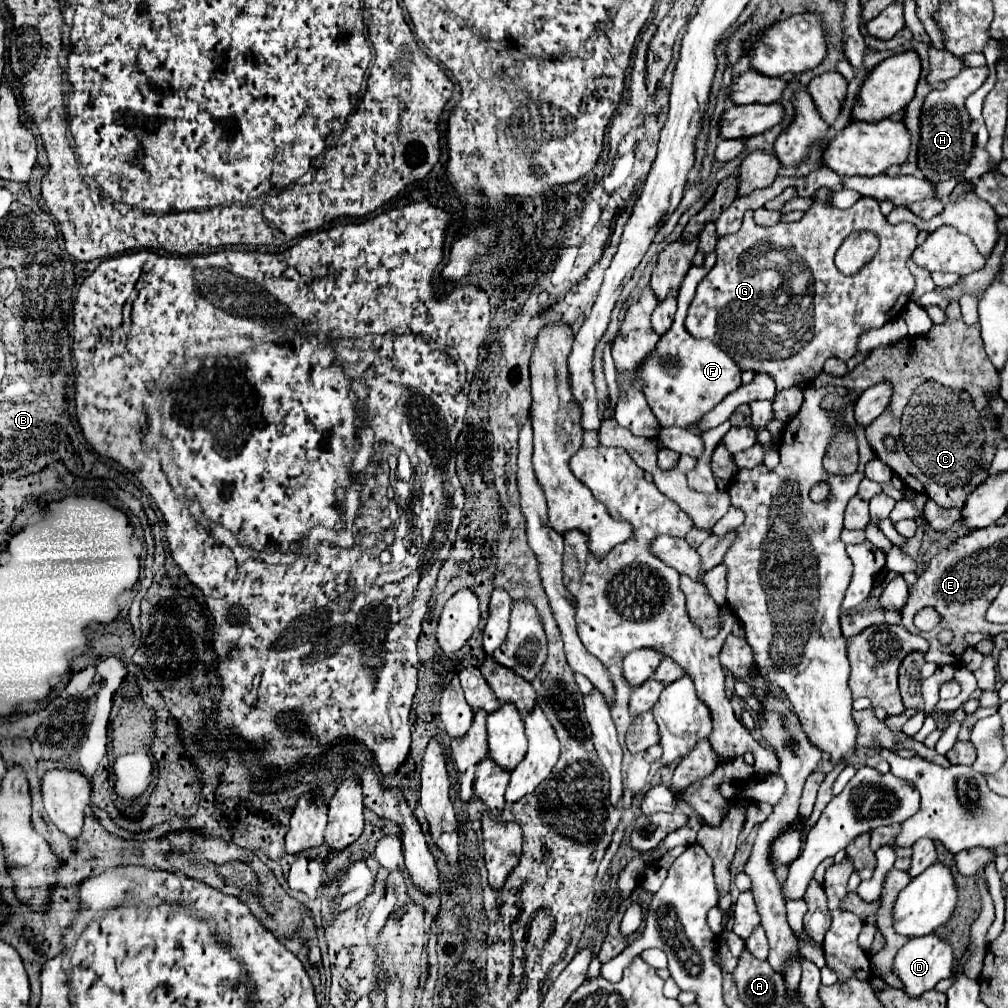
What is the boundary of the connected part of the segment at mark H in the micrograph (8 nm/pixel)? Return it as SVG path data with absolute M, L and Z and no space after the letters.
M987 66L963 68L959 76L945 82L945 88L937 88L927 94L921 106L921 140L917 148L917 166L923 178L929 182L943 182L943 176L965 182L963 174L975 150L975 134L971 132L971 116L965 108L965 100L987 80L987 76Z

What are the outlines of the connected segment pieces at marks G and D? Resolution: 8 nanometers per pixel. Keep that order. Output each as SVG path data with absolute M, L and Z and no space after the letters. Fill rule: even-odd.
M821 188L817 202L799 222L793 224L779 222L765 228L753 222L753 212L749 210L739 232L719 238L717 264L699 282L695 298L687 310L685 328L691 336L719 344L719 348L723 348L723 352L727 352L741 370L773 374L777 390L789 386L801 388L815 380L829 356L837 356L847 362L857 354L859 336L871 328L881 328L885 320L893 320L909 302L915 288L915 280L905 262L917 246L915 238L919 230L907 222L891 226L881 214L877 200L859 198L849 210L837 210L825 204L827 194L829 190ZM855 230L873 230L879 236L881 246L859 272L845 276L835 268L833 256L839 248L839 238L847 238Z
M927 934L915 940L909 940L895 956L893 974L901 980L903 992L909 998L919 998L923 992L933 990L939 980L945 980L953 974L953 948L935 934Z

